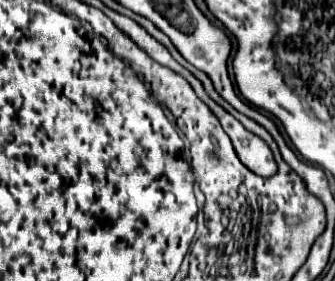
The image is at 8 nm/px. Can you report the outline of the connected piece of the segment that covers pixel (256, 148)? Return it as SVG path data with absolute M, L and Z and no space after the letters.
M200 89L200 93L196 93L208 107L210 111L218 117L218 121L222 123L224 131L230 135L232 145L238 153L238 159L256 175L260 177L272 177L278 171L278 165L274 161L274 155L270 151L270 147L252 131L244 129L244 125L232 117L228 111L224 111L216 101L212 101L204 89Z

